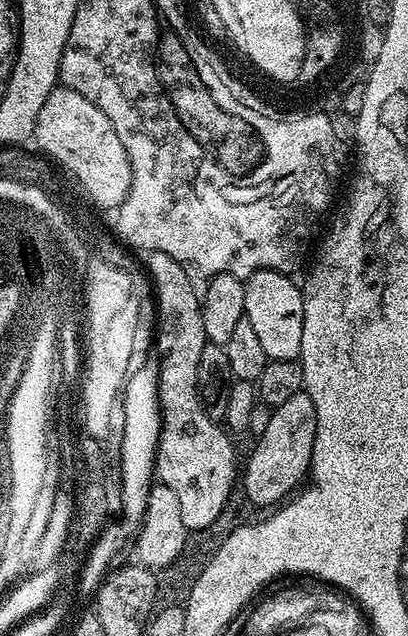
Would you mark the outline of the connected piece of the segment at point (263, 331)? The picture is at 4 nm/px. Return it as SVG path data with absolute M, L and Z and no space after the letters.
M256 269L245 281L245 317L257 332L263 351L271 361L295 361L303 347L303 292L292 276L276 273L274 269Z

